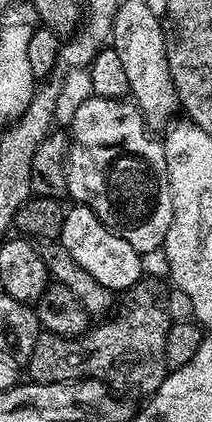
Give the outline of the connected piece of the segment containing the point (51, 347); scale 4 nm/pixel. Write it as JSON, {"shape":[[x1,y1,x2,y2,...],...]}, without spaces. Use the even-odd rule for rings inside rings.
{"shape":[[144,276,125,291,124,298,127,302,119,301,113,311,111,320,101,324,91,325,85,334,78,338,62,338,58,334,41,333,36,340,36,348,32,348,32,356,28,363,29,377,36,382,71,382,81,378,96,378,107,384,119,382,126,390,135,390,138,394,149,396,164,384,168,367,164,356,164,340,168,336,168,328,171,326,170,313,168,312,168,296,170,290,167,283,158,278]]}

